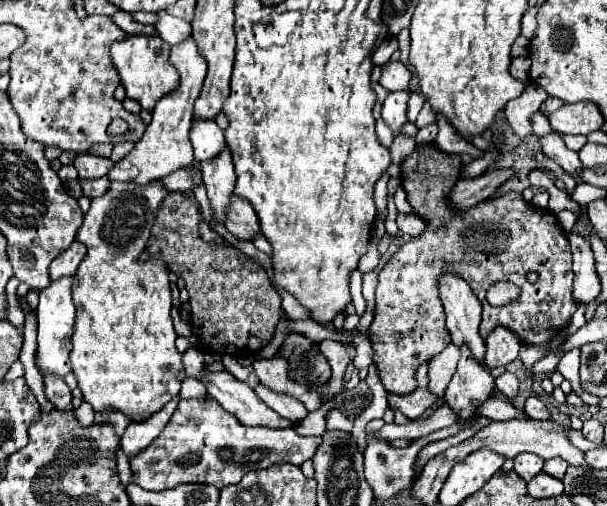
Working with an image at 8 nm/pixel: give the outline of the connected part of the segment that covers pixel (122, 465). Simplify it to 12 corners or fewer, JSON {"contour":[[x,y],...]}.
{"contour":[[117,448],[117,472],[123,484],[129,484],[129,458]]}

